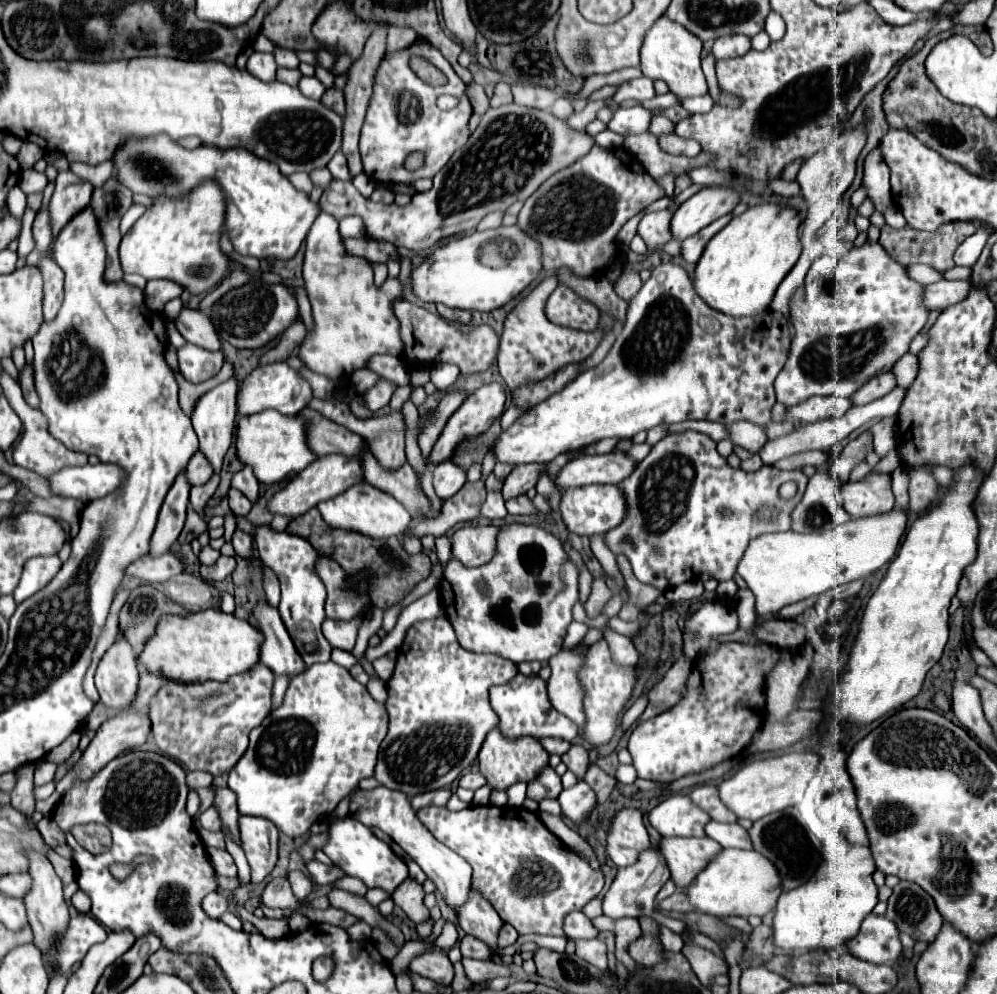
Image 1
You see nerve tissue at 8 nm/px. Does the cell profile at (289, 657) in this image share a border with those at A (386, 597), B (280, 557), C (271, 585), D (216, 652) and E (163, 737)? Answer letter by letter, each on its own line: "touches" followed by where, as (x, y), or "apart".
A: apart
B: touches (291, 637)
C: touches (270, 605)
D: touches (263, 642)
E: touches (267, 667)

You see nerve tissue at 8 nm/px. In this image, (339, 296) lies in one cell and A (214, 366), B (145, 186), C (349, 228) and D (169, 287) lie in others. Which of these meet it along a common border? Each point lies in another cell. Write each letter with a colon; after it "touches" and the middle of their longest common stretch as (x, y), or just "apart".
A: apart
B: touches (311, 226)
C: touches (339, 230)
D: apart

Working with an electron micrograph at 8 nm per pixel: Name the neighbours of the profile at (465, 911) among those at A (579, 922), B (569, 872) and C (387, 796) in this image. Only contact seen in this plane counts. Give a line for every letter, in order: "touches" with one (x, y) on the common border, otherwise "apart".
A: apart
B: touches (490, 902)
C: touches (464, 899)

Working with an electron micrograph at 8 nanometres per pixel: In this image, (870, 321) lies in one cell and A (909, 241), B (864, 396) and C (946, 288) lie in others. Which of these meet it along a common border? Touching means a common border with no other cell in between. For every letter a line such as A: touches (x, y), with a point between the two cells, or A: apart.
A: touches (889, 254)
B: touches (868, 381)
C: touches (922, 298)

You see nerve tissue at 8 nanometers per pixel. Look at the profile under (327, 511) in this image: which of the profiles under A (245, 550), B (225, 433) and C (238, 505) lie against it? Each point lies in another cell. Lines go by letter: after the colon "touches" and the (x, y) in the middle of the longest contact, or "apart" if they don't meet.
A: apart
B: apart
C: apart

